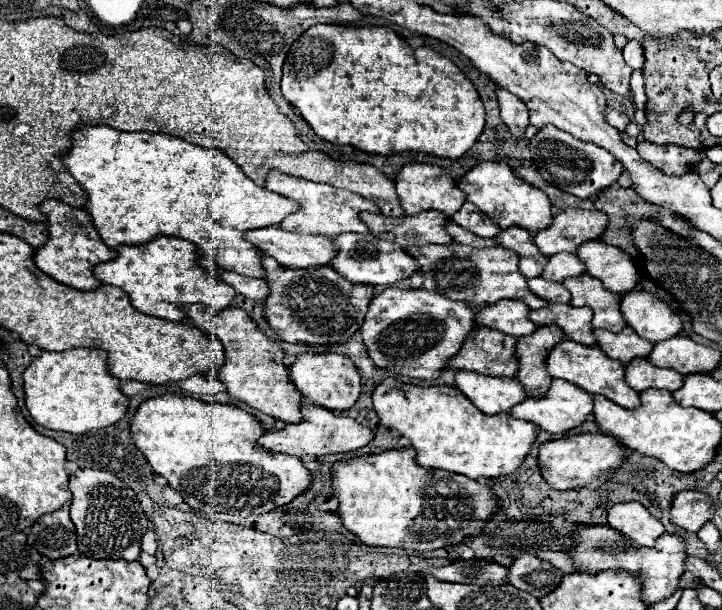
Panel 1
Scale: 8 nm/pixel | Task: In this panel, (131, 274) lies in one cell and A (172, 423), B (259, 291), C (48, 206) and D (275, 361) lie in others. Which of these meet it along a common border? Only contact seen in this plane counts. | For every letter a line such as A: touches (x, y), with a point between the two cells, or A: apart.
A: apart
B: touches (226, 283)
C: touches (101, 263)
D: touches (204, 305)

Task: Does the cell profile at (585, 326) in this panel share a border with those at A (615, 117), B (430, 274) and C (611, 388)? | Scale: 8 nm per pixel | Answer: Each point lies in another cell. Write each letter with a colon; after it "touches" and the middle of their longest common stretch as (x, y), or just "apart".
A: apart
B: touches (540, 308)
C: touches (580, 342)

